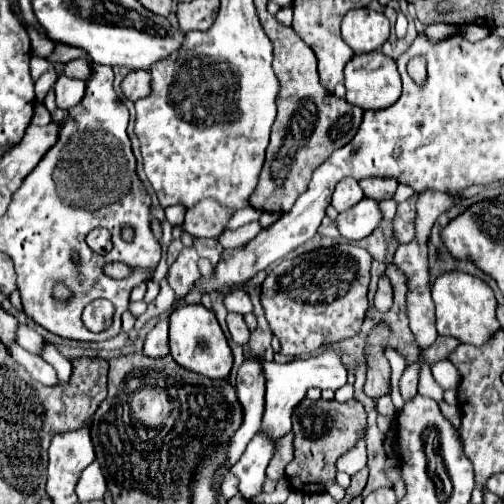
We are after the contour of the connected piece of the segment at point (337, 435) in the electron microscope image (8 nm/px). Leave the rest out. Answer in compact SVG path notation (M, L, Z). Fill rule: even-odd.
M303 400L293 412L295 458L285 468L285 478L291 490L301 494L325 492L335 482L335 462L349 452L359 436L367 430L367 414L357 400L339 404L337 400Z

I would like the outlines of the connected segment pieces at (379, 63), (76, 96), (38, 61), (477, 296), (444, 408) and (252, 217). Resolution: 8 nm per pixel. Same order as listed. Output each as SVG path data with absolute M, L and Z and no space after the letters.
M381 52L353 56L353 60L345 66L345 88L347 88L345 100L363 110L381 110L385 106L395 104L397 98L401 96L401 76L397 72L395 60Z
M55 64L55 70L58 74L57 82L55 82L55 96L57 96L57 106L67 110L75 104L81 102L81 98L85 96L85 82L83 80L73 80L73 78L67 78L63 74L64 64Z
M31 56L29 64L31 64L31 76L33 76L33 80L37 80L43 72L49 70L49 62L45 58L41 58L41 56Z
M445 272L441 274L431 288L433 302L437 306L437 332L453 336L459 342L481 346L485 344L501 326L495 318L497 300L493 290L481 278L467 272Z
M445 400L439 402L439 408L441 408L441 412L447 416L447 420L449 420L455 428L459 428L459 424L461 424L461 412L459 412L459 408L447 404Z
M251 206L241 208L241 210L237 210L237 212L233 214L233 218L231 218L231 222L227 224L227 228L239 228L239 226L243 226L243 224L249 224L249 222L259 220L259 216L261 216L261 212L255 210L255 208L251 208Z

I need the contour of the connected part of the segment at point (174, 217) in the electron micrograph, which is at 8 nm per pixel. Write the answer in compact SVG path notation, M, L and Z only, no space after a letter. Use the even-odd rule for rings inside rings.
M180 204L169 206L164 209L165 216L170 224L173 226L181 225L184 221L186 208Z

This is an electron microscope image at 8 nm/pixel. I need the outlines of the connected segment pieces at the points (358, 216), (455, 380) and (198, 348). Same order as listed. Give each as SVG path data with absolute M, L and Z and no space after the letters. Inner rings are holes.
M363 198L351 210L345 210L337 216L337 226L343 238L355 242L367 238L383 220L383 212L379 202L371 198Z
M439 360L431 366L431 374L435 378L435 382L445 388L445 390L455 390L459 386L459 374L455 370L455 366L449 360Z
M177 306L169 316L169 344L171 356L179 366L187 370L195 370L207 378L221 378L225 380L233 366L233 354L227 344L227 338L213 314L213 310L205 306Z

